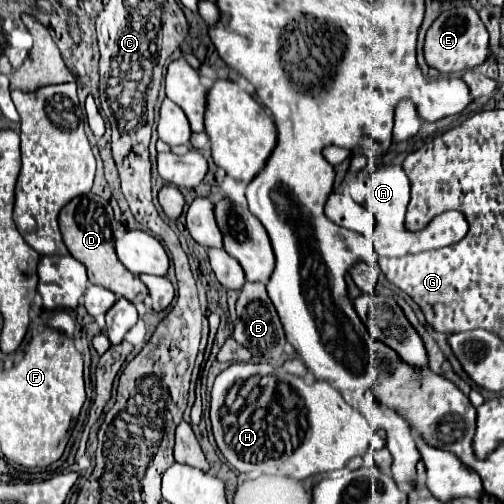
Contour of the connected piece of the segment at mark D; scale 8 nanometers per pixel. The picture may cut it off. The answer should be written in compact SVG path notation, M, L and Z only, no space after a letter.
M96 194L78 196L60 210L58 224L60 224L60 232L62 232L66 248L78 262L86 266L88 278L92 284L104 286L112 290L114 294L128 298L132 304L144 302L144 298L148 296L148 288L140 282L140 278L128 272L122 262L118 262L118 256L114 252L114 236L112 236L114 214L112 214L112 206L108 204L108 200Z

